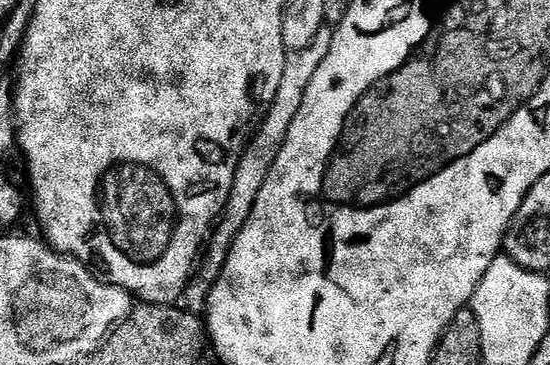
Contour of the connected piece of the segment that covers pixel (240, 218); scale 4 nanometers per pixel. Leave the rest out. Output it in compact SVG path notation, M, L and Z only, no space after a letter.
M331 29L320 30L312 47L309 50L299 51L293 57L296 59L293 62L291 59L285 65L282 72L282 84L278 84L278 92L274 96L272 105L268 107L258 129L244 148L244 155L240 157L228 203L224 205L224 213L220 215L218 225L207 243L206 254L208 250L210 261L217 262L217 264L228 261L228 253L232 250L233 243L242 232L242 228L254 208L254 200L258 200L258 192L262 192L262 184L286 140L286 132L290 132L290 124L294 124L294 116L298 116L298 108L302 108L302 96L306 96L306 88L310 84L312 73L315 72L318 64L322 64L326 52L330 48L332 35Z

